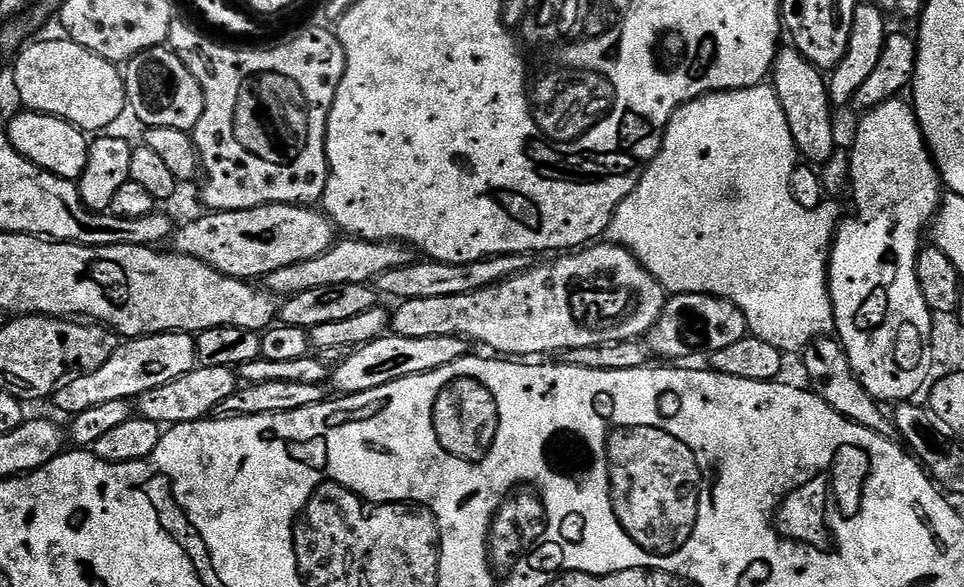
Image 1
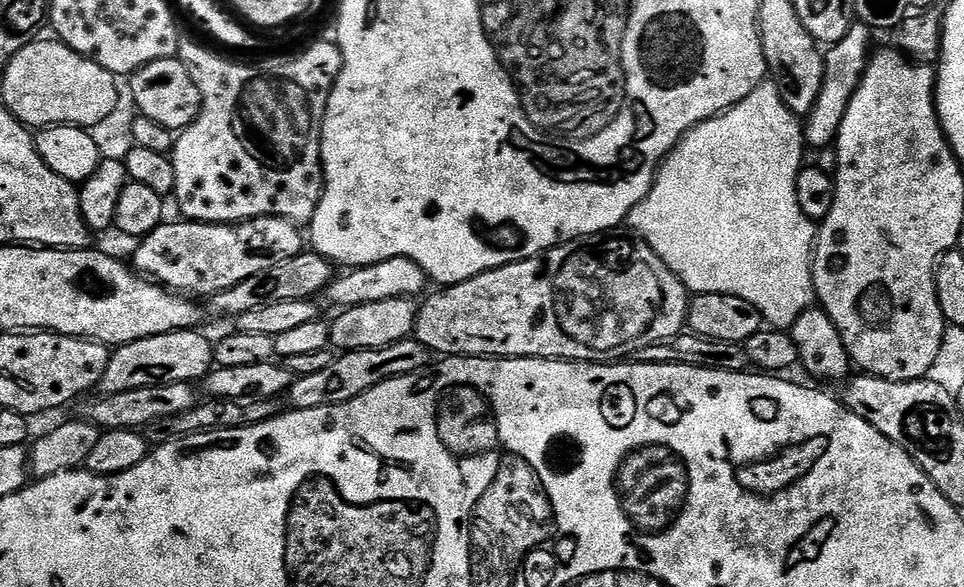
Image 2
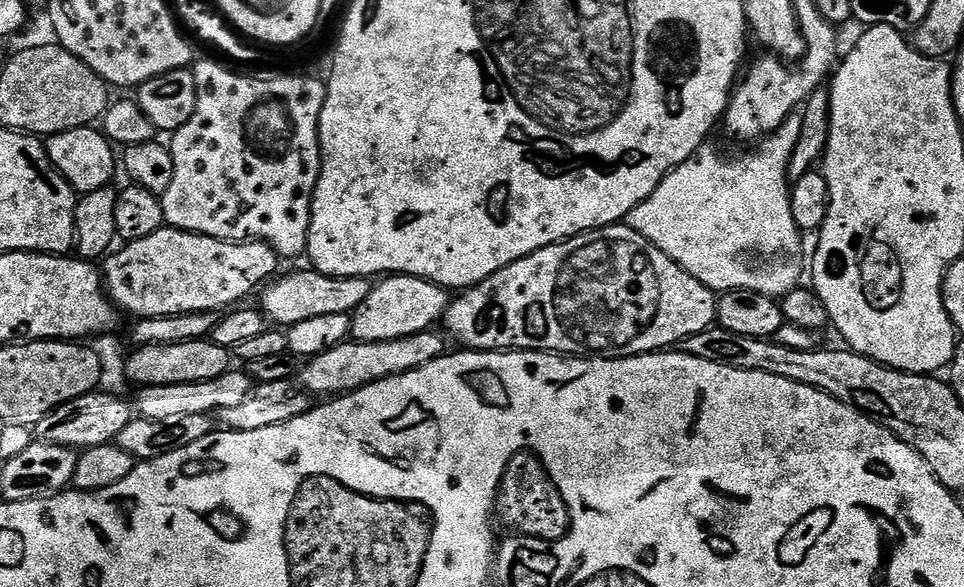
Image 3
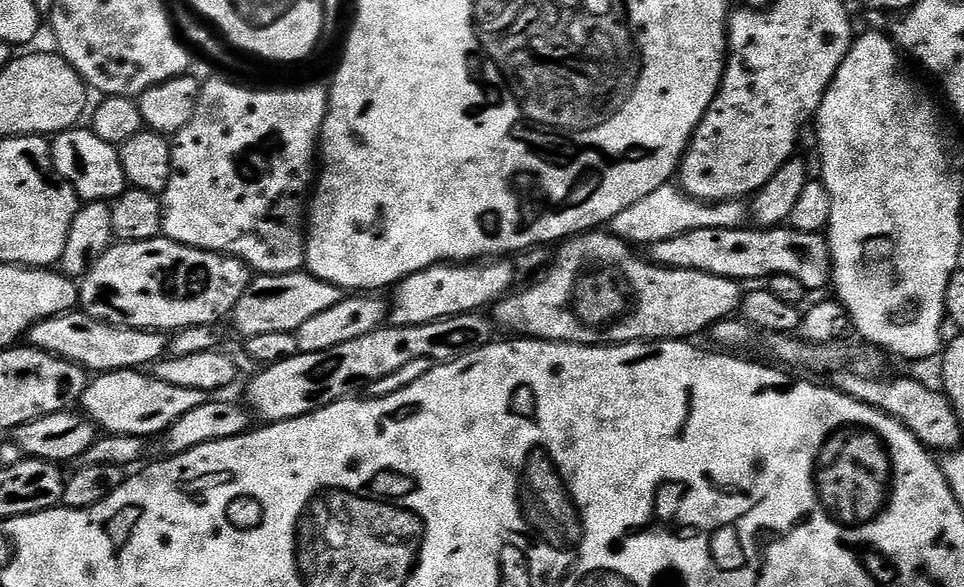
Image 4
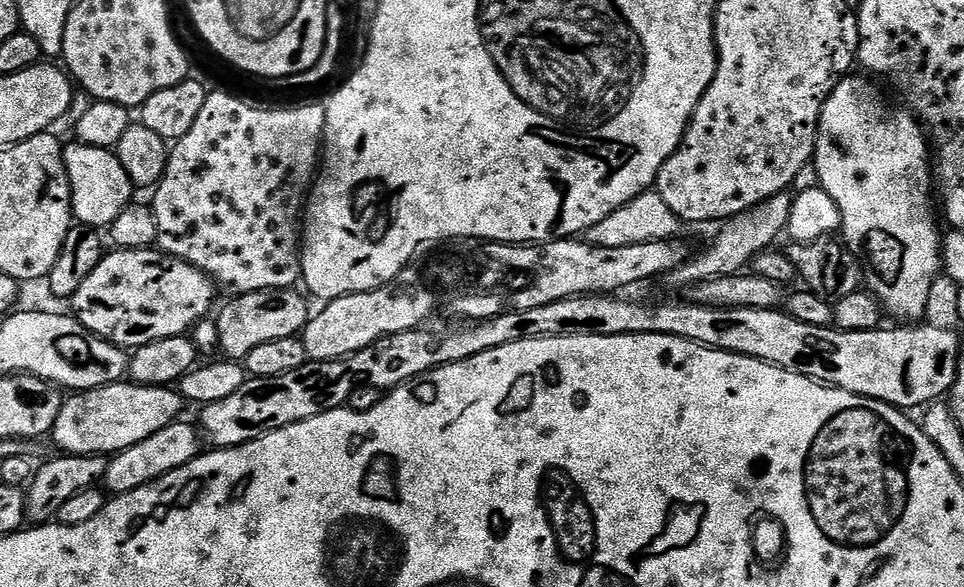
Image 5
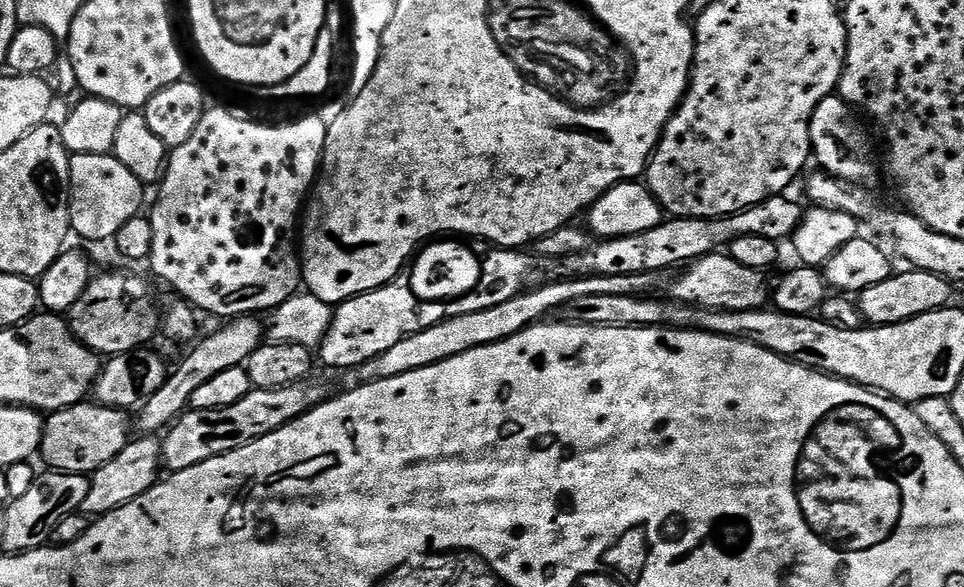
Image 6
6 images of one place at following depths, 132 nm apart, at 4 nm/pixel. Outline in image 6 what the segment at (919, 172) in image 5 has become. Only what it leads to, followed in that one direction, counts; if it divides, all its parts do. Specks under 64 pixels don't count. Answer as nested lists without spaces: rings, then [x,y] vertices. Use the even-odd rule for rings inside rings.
[[[839,95],[826,97],[812,115],[812,151],[815,163],[817,160],[820,163],[817,165],[829,176],[847,180],[849,184],[868,186],[876,176],[876,164],[872,161],[872,140],[864,133],[864,128],[856,121],[855,115],[857,113]]]

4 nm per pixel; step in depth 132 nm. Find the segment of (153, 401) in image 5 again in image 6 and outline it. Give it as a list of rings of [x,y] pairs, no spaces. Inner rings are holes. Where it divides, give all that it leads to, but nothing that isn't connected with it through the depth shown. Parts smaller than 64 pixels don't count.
[[[81,402],[69,408],[60,408],[44,421],[39,459],[44,459],[49,469],[58,472],[97,472],[102,466],[106,466],[106,462],[110,462],[110,458],[114,458],[114,454],[122,454],[127,446],[133,435],[132,428],[128,425],[128,416],[125,409],[95,402]]]

